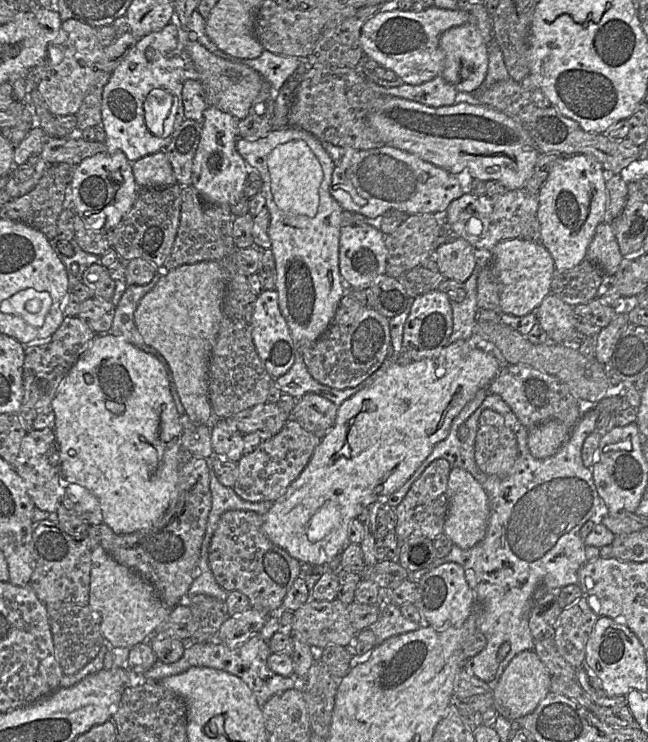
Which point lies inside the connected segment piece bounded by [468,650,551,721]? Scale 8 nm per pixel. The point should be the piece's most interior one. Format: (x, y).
(525, 681)

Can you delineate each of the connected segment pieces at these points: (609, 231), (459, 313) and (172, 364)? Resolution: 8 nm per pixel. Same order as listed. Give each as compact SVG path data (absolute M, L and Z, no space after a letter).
M604 220L596 228L586 259L596 265L603 274L615 275L622 258L611 222Z
M477 253L477 265L471 276L464 282L466 297L462 302L451 302L452 306L452 318L453 318L453 330L449 338L449 342L453 343L458 340L471 339L475 335L475 326L477 323L477 316L479 314L479 308L477 305L477 278L480 269L478 268L478 253Z
M218 261L181 265L160 277L134 313L134 323L144 342L167 361L184 414L194 424L211 425L215 419L209 401L208 362L221 320L227 282L228 274Z

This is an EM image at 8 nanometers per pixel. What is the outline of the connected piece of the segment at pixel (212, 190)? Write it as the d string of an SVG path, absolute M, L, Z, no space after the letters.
M213 106L207 107L203 112L202 135L192 164L192 186L211 205L232 207L245 197L243 190L248 181L247 163L236 149L239 121Z

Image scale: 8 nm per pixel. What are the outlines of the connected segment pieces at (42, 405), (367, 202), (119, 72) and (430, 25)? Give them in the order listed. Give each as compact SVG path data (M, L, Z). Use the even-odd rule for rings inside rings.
M65 316L47 342L25 346L23 364L23 399L18 415L26 431L54 427L52 399L66 374L87 350L96 333L78 316Z
M321 142L334 163L331 196L343 210L360 213L378 221L389 209L408 215L446 213L450 203L467 193L467 179L429 163L401 149L383 145L369 150L357 150Z
M168 24L158 32L152 32L140 38L134 48L113 71L102 94L101 126L106 133L106 153L121 151L130 163L147 155L155 154L171 143L173 133L185 120L182 102L182 90L185 81L190 78L186 71L186 54L177 49L178 27Z
M394 5L380 6L380 10L363 24L360 44L365 55L375 60L381 67L392 70L397 75L397 79L409 85L418 85L441 76L446 57L439 44L440 36L446 30L465 23L467 23L467 15L460 9L450 10L432 6L422 11L403 11Z

